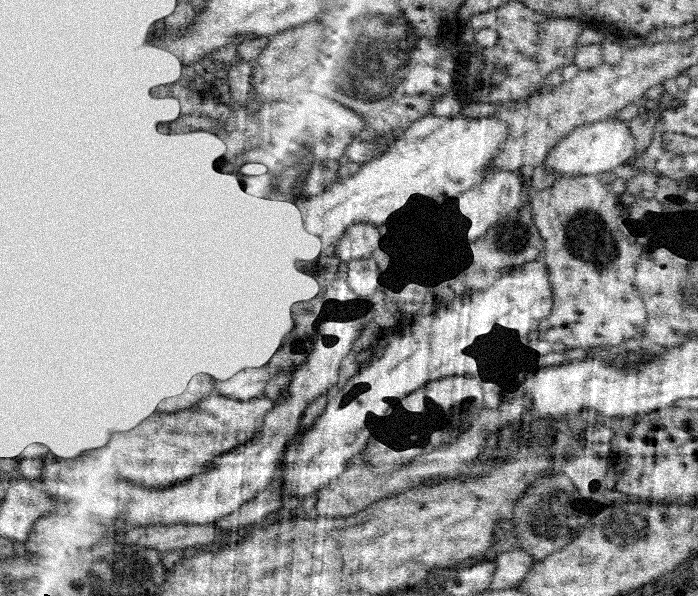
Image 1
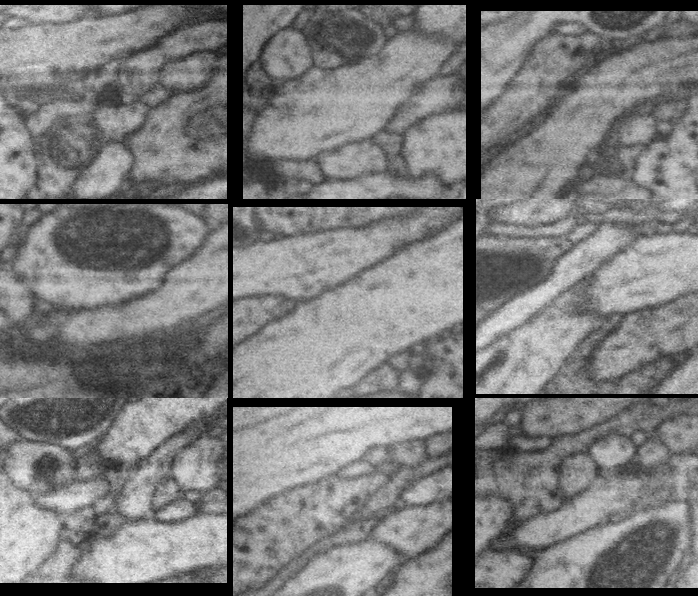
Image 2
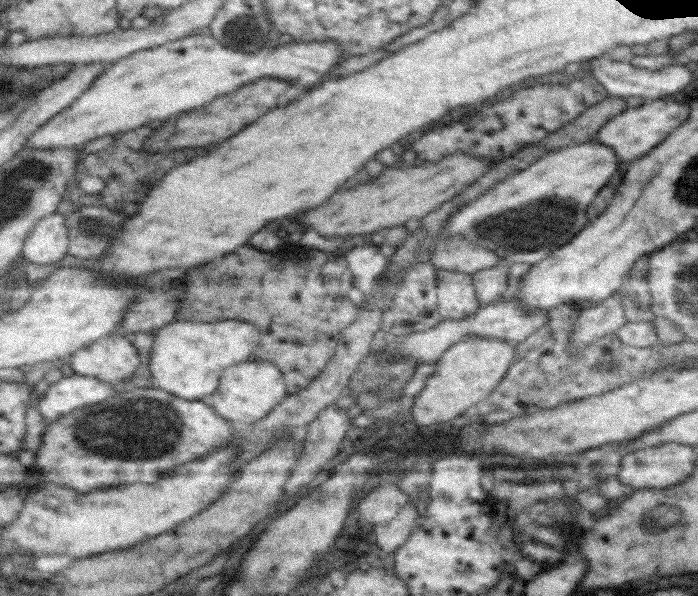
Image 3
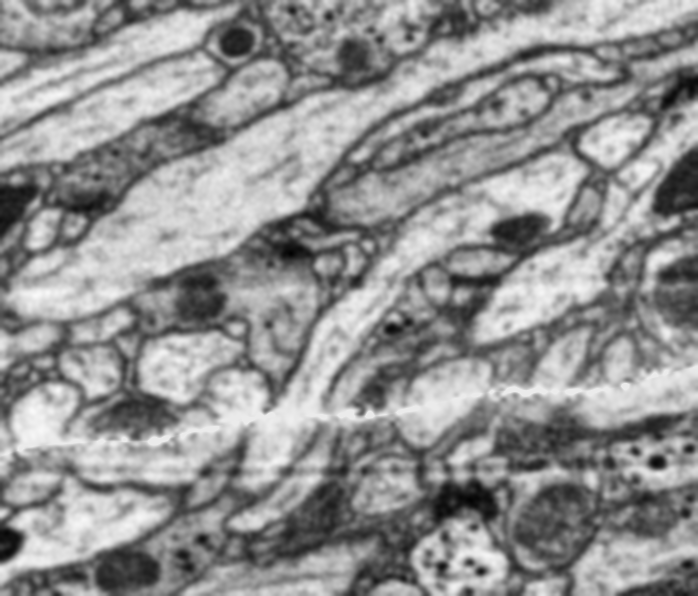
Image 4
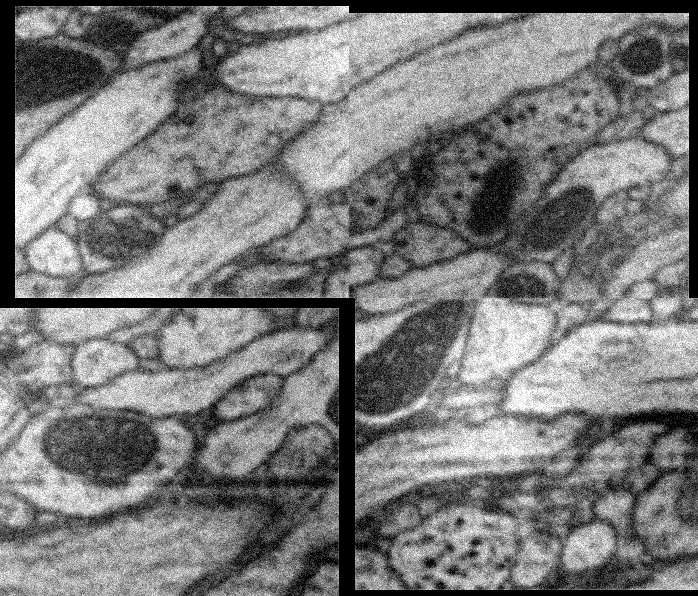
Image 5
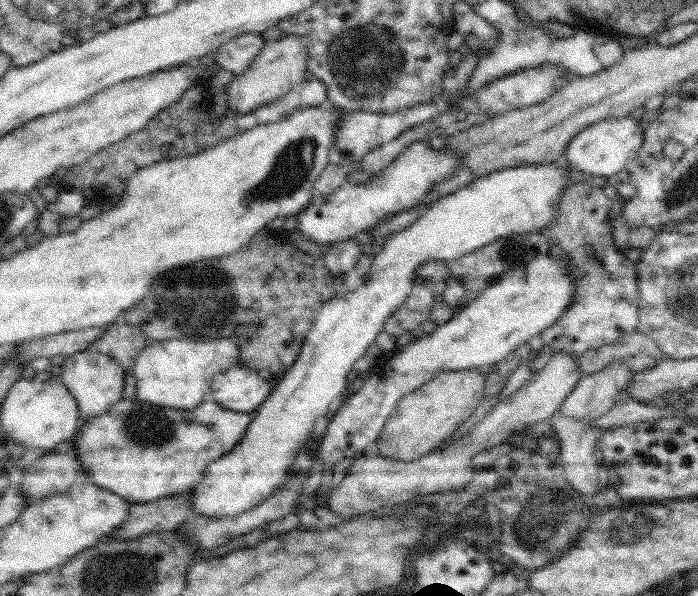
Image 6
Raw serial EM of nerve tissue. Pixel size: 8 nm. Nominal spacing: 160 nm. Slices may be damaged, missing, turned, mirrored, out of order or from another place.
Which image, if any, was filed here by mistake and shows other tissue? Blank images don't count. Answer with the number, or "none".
none

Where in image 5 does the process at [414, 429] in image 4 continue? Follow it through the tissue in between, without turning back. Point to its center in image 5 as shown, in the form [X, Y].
[504, 335]

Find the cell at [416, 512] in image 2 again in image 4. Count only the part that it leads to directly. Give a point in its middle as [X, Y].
[608, 143]

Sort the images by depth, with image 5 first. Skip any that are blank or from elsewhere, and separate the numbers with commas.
5, 2, 3, 4, 6, 1

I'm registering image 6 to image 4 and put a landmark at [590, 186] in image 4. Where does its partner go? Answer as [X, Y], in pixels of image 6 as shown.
[597, 185]

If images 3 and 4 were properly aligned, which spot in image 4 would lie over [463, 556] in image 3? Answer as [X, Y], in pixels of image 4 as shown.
[470, 555]

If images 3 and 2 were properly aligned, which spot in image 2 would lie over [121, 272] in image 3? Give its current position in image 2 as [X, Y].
[364, 77]

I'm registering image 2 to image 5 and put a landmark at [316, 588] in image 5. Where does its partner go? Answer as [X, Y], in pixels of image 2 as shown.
[573, 191]

